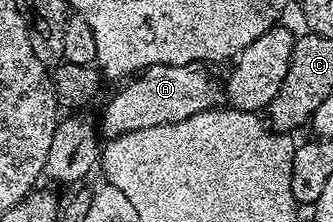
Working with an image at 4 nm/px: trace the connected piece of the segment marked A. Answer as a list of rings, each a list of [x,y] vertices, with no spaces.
[[[156,64],[146,68],[144,72],[134,75],[132,79],[124,85],[122,92],[117,92],[109,100],[109,105],[105,108],[105,113],[99,119],[99,128],[102,133],[106,132],[106,137],[114,138],[122,136],[135,130],[147,130],[151,126],[163,126],[164,124],[174,124],[183,122],[200,112],[212,112],[218,107],[217,104],[223,100],[223,84],[219,79],[212,80],[209,77],[208,67],[201,64],[184,64],[183,66],[171,66],[170,64]]]

